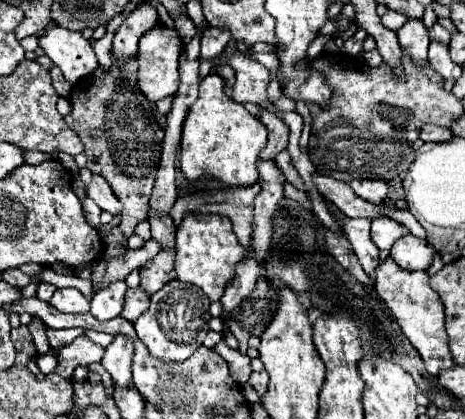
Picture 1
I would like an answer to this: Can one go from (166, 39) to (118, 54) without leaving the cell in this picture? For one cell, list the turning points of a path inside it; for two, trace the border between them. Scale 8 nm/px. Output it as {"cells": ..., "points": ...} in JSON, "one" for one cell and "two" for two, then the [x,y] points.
{"cells":"two","points":[[137,59],[138,43],[140,42],[140,39],[146,33],[149,33],[149,30],[152,30],[155,26],[158,26],[158,23],[160,23]]}

